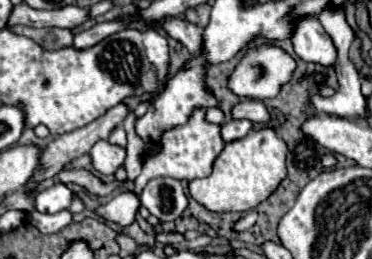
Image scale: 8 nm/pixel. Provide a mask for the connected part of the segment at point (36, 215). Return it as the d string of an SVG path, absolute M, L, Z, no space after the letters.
M32 211L28 215L28 221L34 227L38 227L42 233L56 233L62 227L66 227L68 223L72 223L72 213L60 211L60 213L54 213L54 215L46 215L46 213L40 213L40 211Z

